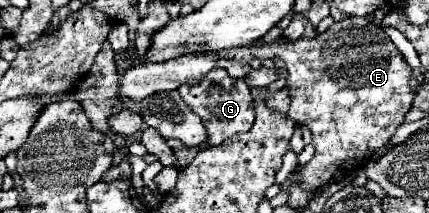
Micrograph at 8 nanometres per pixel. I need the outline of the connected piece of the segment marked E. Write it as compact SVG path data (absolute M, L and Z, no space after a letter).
M349 16L335 22L315 38L301 38L299 42L271 42L263 46L243 46L221 50L219 56L245 60L251 58L281 58L287 64L291 108L287 116L303 122L313 132L315 154L305 166L297 166L289 178L279 184L287 194L299 186L315 192L325 184L341 182L345 176L363 168L371 154L383 148L405 114L411 110L411 66L397 46L389 40L381 26L367 18Z

